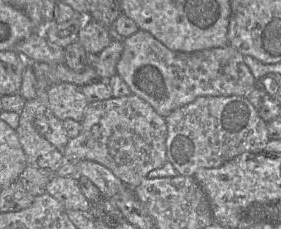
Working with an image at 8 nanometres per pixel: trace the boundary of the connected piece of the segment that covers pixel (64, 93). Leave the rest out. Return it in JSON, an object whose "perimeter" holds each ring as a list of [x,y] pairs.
{"perimeter":[[[69,82],[50,85],[48,93],[48,110],[58,119],[73,119],[81,122],[88,101],[81,87]]]}

